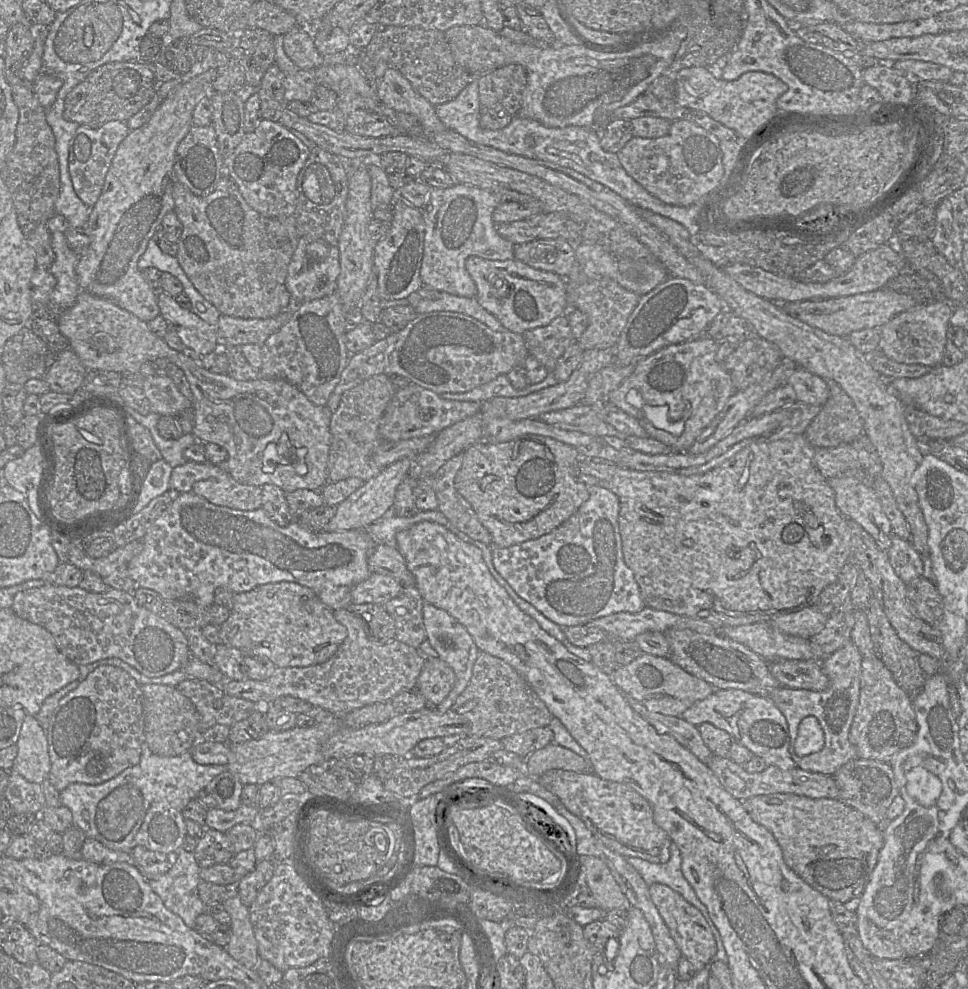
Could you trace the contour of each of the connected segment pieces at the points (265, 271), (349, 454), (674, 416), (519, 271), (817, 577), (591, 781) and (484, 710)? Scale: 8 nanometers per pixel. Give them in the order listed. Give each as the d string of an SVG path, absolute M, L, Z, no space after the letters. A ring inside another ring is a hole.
M226 173L220 178L215 190L207 196L193 194L185 185L175 180L173 183L174 212L182 224L182 233L177 242L177 259L185 274L195 289L209 301L221 314L237 318L272 318L280 314L291 304L291 295L286 288L288 265L297 247L299 236L296 230L294 217L271 218L265 217L251 208L241 195L235 181Z
M385 374L368 378L346 391L330 422L331 443L328 459L328 482L335 483L350 477L364 482L377 476L383 468L373 460L375 448L382 442L379 425L397 389Z
M707 335L665 346L643 358L634 372L617 389L608 394L606 401L636 418L649 438L669 446L672 453L686 452L735 393L729 373L724 369L723 363L716 360L717 347L717 341ZM632 389L640 396L638 405L633 405L626 400L627 393Z
M470 256L465 267L475 282L476 300L508 331L522 335L525 331L548 325L568 311L565 279L553 272L532 268L516 258L498 261Z
M800 434L771 442L752 443L704 474L684 476L669 472L637 471L603 459L581 458L579 467L580 472L596 477L599 486L610 490L619 499L618 524L623 557L634 573L645 607L693 617L720 628L769 621L816 604L821 591L838 578L843 567L852 559L852 536L848 518L837 509L833 489L815 466L814 452L815 448L805 435Z
M551 769L536 778L611 850L625 857L638 857L652 863L665 863L669 860L672 840L655 823L649 802L632 787L604 780L596 774L560 769Z
M480 651L472 677L451 710L469 723L469 735L501 740L529 729L549 726L553 718L546 704L525 679L504 660Z

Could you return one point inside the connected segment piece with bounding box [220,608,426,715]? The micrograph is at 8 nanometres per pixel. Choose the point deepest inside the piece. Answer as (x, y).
(360, 673)

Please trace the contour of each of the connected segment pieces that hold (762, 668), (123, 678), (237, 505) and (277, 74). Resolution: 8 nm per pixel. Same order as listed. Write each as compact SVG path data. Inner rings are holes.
M670 629L663 633L668 640L668 658L686 672L703 679L716 689L739 689L770 698L780 683L772 676L768 662L739 642L718 634L704 634L691 629Z
M97 667L76 689L59 701L49 723L47 738L51 761L49 779L59 792L72 783L102 784L125 769L137 765L141 758L141 746L145 741L143 696L139 684L119 667Z
M225 470L217 476L193 484L192 491L217 506L252 511L262 506L262 488L237 482Z
M275 63L265 72L257 88L261 118L279 122L283 111L288 108L288 103L284 98L284 77L284 73Z

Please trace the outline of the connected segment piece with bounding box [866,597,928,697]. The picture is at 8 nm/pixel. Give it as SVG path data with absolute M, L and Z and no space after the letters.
M874 597L866 609L866 617L874 653L892 673L896 683L913 697L923 688L928 676L920 666L919 653L899 638Z

